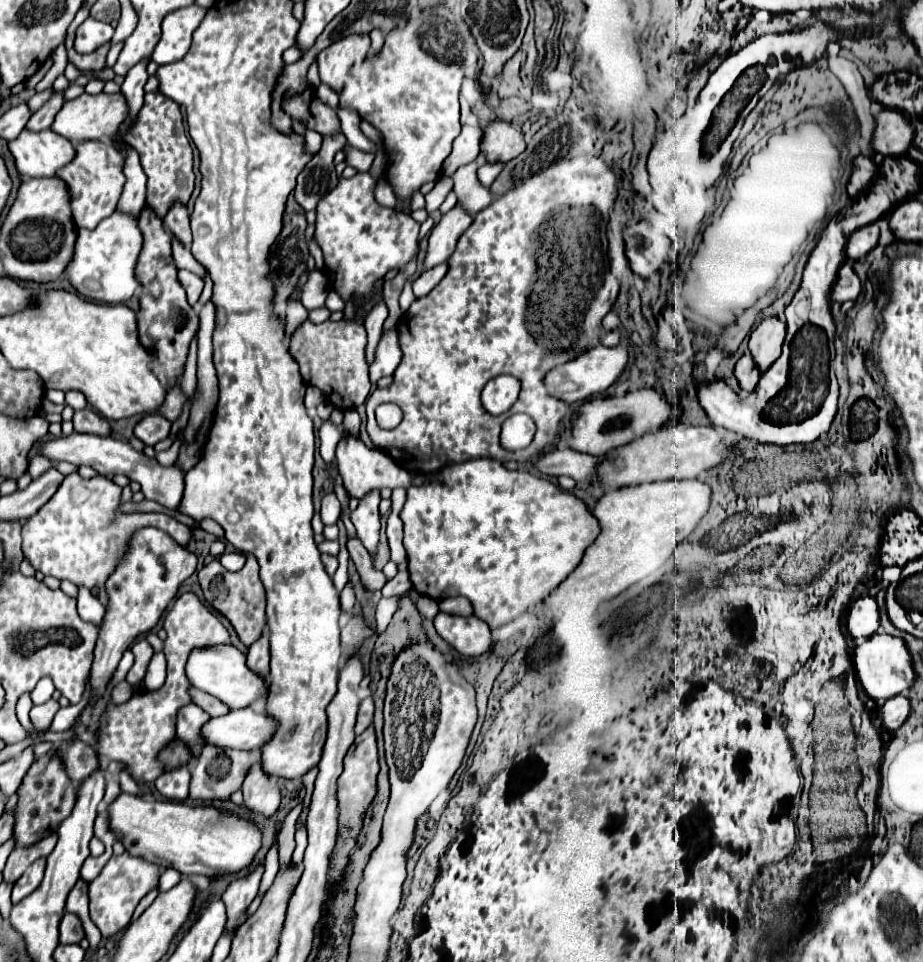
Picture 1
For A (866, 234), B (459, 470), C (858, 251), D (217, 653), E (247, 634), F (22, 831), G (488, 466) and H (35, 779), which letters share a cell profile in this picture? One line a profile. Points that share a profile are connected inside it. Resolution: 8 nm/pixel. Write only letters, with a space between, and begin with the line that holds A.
A C
B G
D
E
F H

